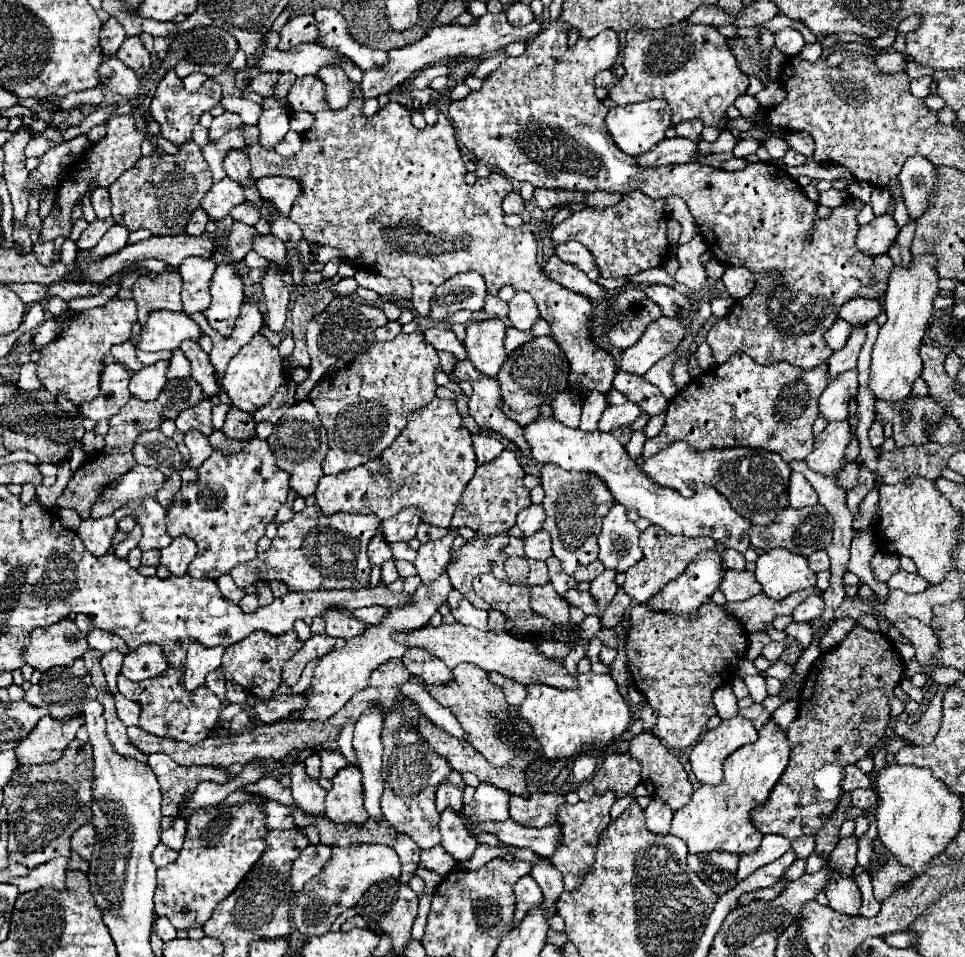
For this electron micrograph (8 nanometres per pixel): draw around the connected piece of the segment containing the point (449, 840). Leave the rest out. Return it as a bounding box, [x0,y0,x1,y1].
[438,808,478,862]

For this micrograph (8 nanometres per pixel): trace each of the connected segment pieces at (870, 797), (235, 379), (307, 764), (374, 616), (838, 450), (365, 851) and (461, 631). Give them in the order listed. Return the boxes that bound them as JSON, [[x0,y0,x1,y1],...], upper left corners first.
[[852,788,878,810],[222,334,286,414],[304,754,320,780],[349,606,388,626],[804,422,850,476],[292,844,400,936],[400,624,576,688]]

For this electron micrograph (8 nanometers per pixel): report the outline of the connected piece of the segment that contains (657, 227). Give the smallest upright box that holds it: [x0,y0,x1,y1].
[551,190,670,278]

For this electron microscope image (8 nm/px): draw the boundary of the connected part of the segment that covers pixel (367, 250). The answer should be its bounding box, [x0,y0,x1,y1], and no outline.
[248,76,614,396]

